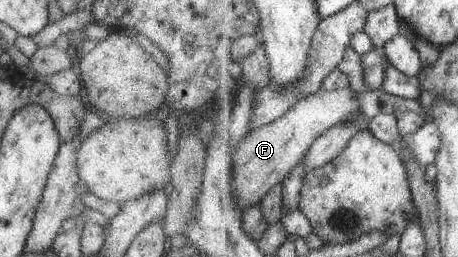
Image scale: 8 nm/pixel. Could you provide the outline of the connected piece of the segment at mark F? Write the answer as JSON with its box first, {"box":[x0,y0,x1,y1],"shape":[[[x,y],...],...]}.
{"box":[235,88,360,209],"shape":[[[320,88],[314,95],[308,95],[296,103],[280,119],[250,131],[247,137],[236,147],[235,153],[235,186],[238,199],[243,209],[260,204],[265,195],[288,177],[288,173],[304,159],[308,150],[318,137],[330,127],[360,115],[360,101],[352,89],[326,91]]]}

